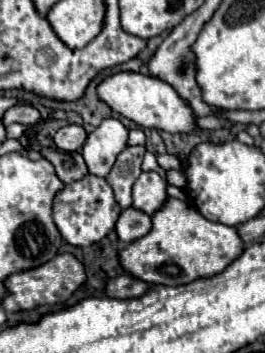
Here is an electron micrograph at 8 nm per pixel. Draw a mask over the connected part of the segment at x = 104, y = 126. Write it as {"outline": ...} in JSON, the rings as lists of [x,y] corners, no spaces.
{"outline":[[[105,118],[89,136],[83,146],[87,168],[95,176],[107,176],[117,156],[127,148],[129,130],[115,118]]]}

